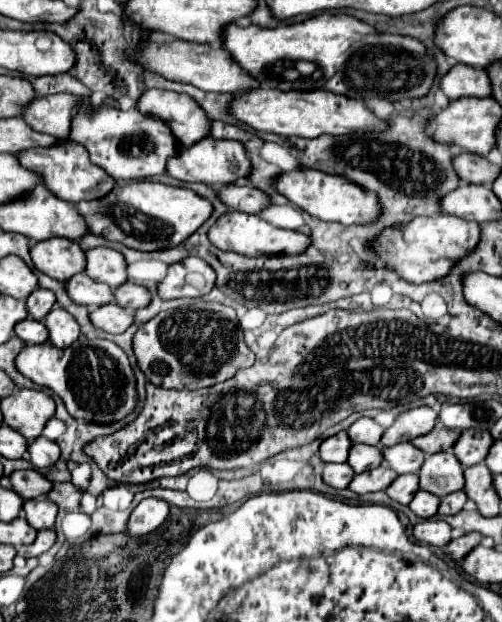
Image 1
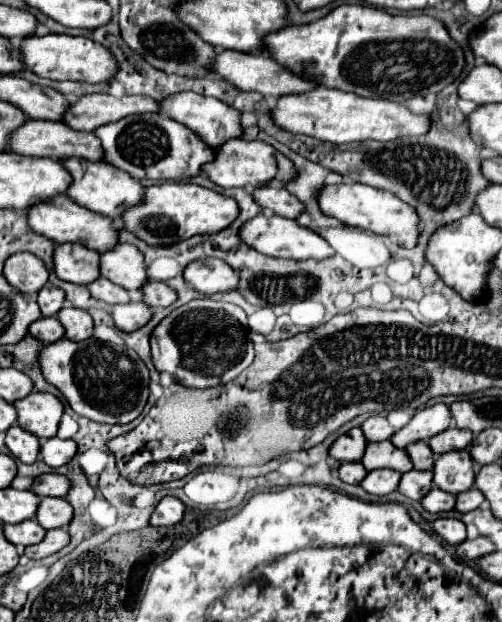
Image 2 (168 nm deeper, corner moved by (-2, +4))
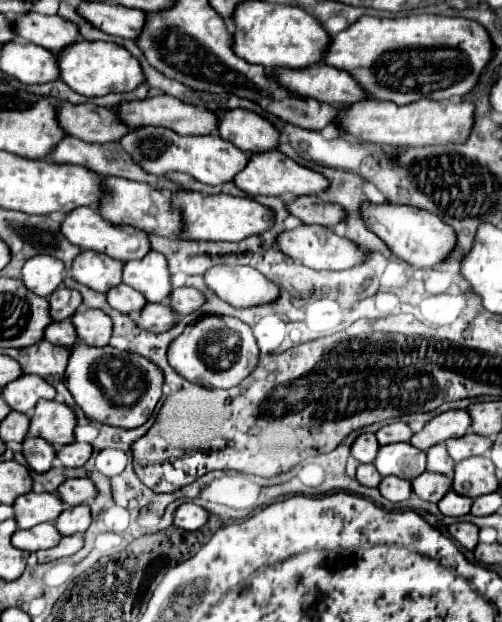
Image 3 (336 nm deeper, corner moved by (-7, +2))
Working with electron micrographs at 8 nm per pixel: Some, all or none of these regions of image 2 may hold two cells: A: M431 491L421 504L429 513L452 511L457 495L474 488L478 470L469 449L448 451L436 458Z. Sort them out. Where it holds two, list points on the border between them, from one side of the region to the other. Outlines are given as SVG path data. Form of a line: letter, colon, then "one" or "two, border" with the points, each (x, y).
A: two, border (432, 486), (438, 486), (456, 496)

